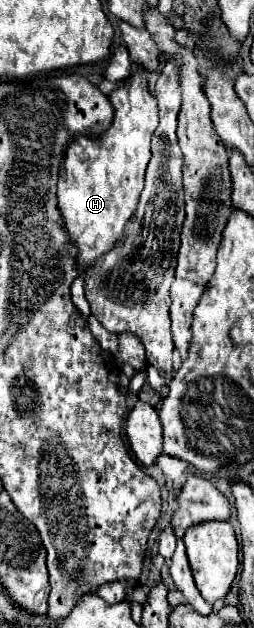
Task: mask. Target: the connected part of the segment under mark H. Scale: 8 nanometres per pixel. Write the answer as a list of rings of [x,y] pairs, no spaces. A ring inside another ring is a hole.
[[[131,74],[127,84],[109,94],[115,106],[111,128],[99,138],[77,136],[65,152],[57,182],[57,208],[61,212],[63,230],[69,240],[79,248],[79,268],[89,268],[93,260],[109,252],[123,228],[137,208],[141,188],[145,186],[145,168],[151,156],[151,138],[157,128],[157,100],[149,92],[147,76]]]

